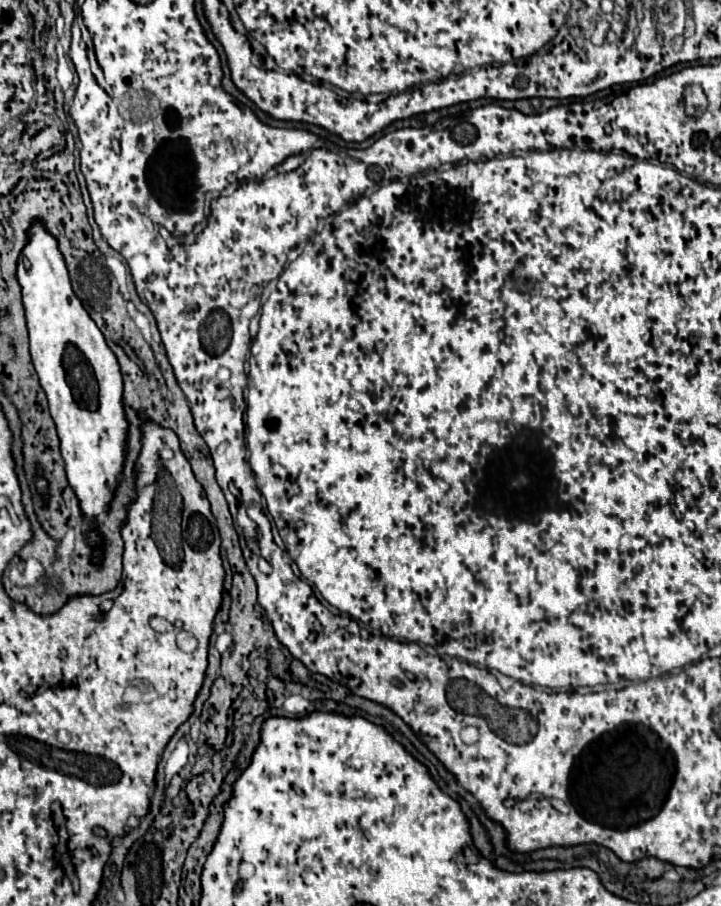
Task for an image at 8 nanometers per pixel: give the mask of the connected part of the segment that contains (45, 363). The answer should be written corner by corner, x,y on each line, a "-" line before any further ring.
42,224
30,228
30,242
22,252
22,262
18,262
18,280
28,320
32,362
56,422
68,482
88,522
84,536
92,548
90,562
100,566
104,562
106,540
100,534
98,516
110,510
126,462
128,420
122,402
124,384
120,366
102,332
76,298
58,244
54,236
46,234

